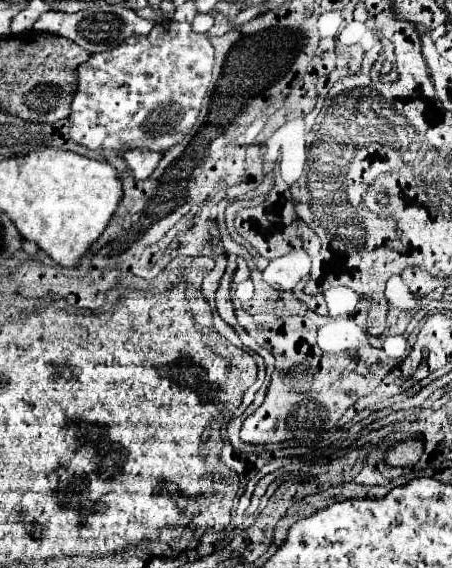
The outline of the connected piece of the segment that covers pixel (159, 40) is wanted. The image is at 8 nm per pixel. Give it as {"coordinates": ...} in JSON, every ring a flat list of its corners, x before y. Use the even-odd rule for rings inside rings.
{"coordinates":[[166,19,156,23,146,37,128,37,118,47,90,55,88,61,76,67,76,91,70,105,70,139,78,145,84,145,92,151,96,149,150,149,166,151,186,137,192,129,198,113,200,101,206,93,206,87,212,77,214,65,214,47,206,35,194,33,190,23,178,23]]}

